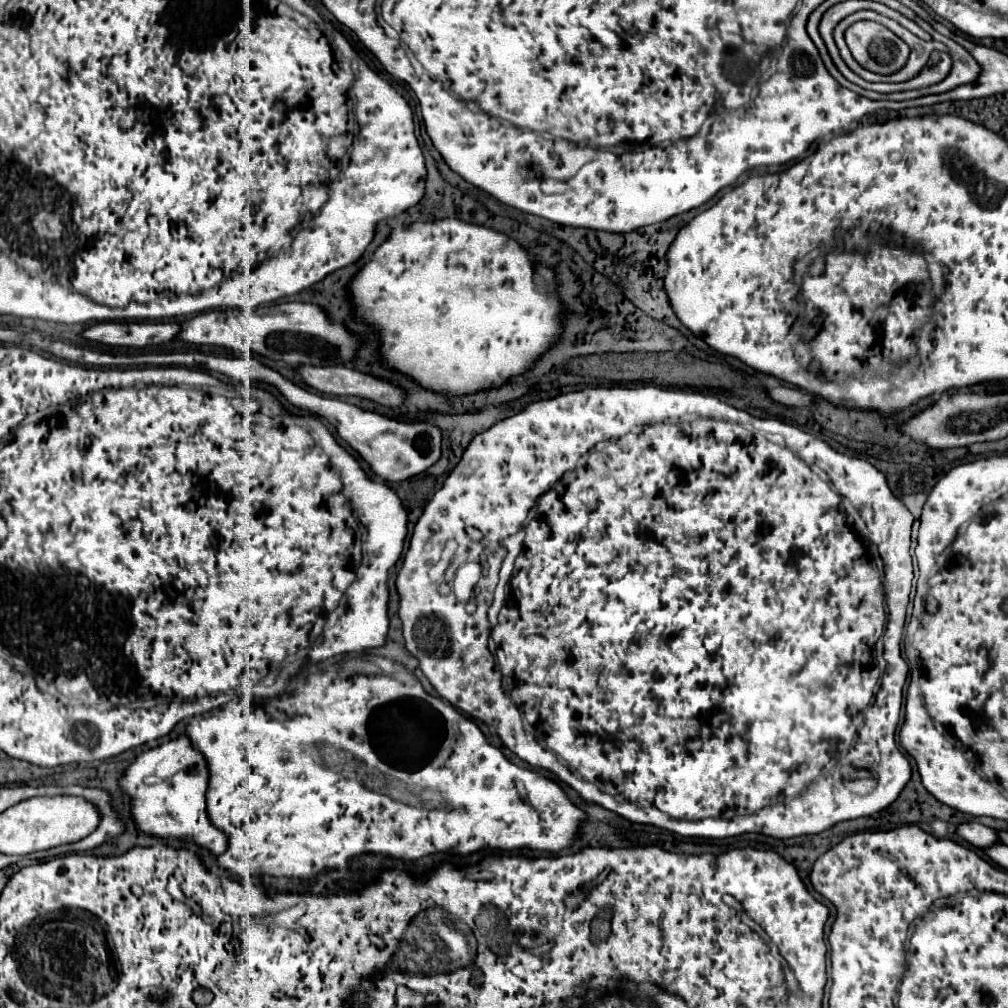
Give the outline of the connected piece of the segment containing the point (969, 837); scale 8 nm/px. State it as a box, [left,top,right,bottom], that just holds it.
[957,823,999,849]

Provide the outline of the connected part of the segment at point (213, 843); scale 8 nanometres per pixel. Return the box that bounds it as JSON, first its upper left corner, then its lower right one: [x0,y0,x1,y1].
[119,737,227,855]

